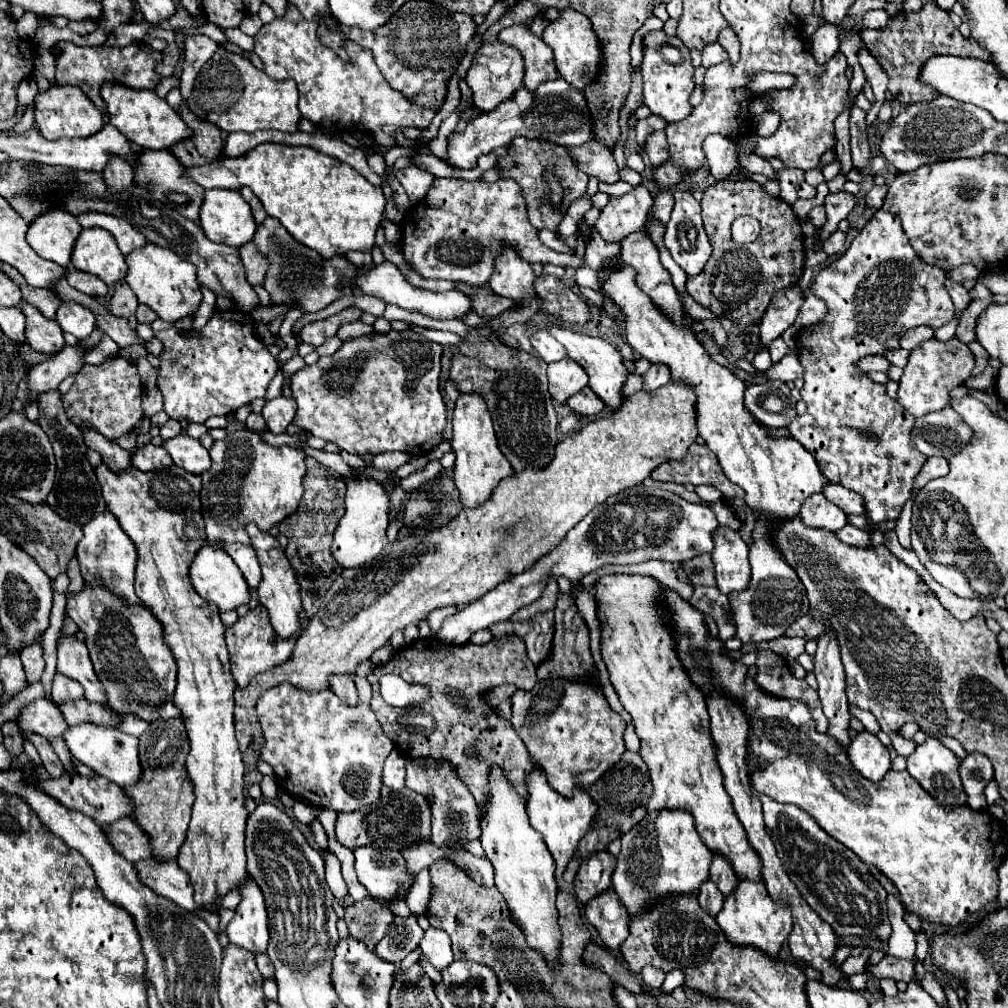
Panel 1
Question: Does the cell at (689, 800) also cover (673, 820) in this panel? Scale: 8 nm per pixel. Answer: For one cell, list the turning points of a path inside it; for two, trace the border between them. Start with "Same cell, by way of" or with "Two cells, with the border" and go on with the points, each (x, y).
Two cells, with the border (648, 812), (657, 812), (665, 809), (687, 811), (687, 813), (693, 816), (695, 829), (703, 840), (705, 847), (714, 855)

